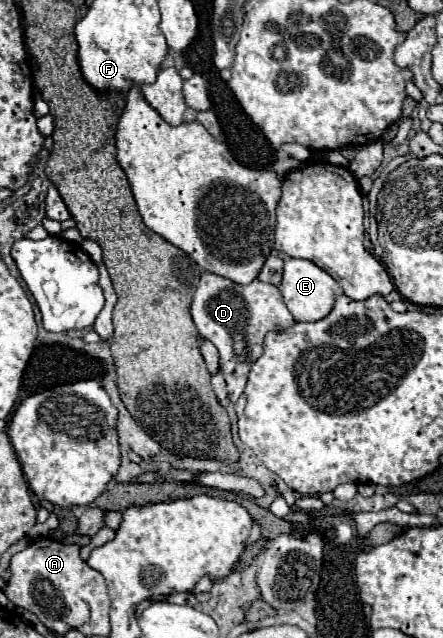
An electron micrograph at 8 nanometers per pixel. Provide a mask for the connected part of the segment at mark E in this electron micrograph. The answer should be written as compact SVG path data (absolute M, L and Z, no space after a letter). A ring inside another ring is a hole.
M286 258L284 280L280 284L280 292L284 296L284 304L288 306L296 322L316 322L316 320L326 318L326 314L330 314L330 310L334 308L336 296L342 294L342 288L328 272L318 268L314 262Z

